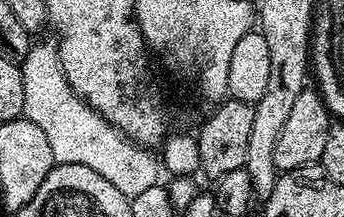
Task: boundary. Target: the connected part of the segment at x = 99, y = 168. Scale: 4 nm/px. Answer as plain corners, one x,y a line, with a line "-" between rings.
30,46
27,57
20,60
19,66
23,77
24,118
35,121
35,125
43,129
51,144
54,164
87,165
87,169
95,169
99,177
111,181
119,193
130,197
144,193
159,182
158,156
112,127
90,103
84,103
72,91
61,68
56,46

